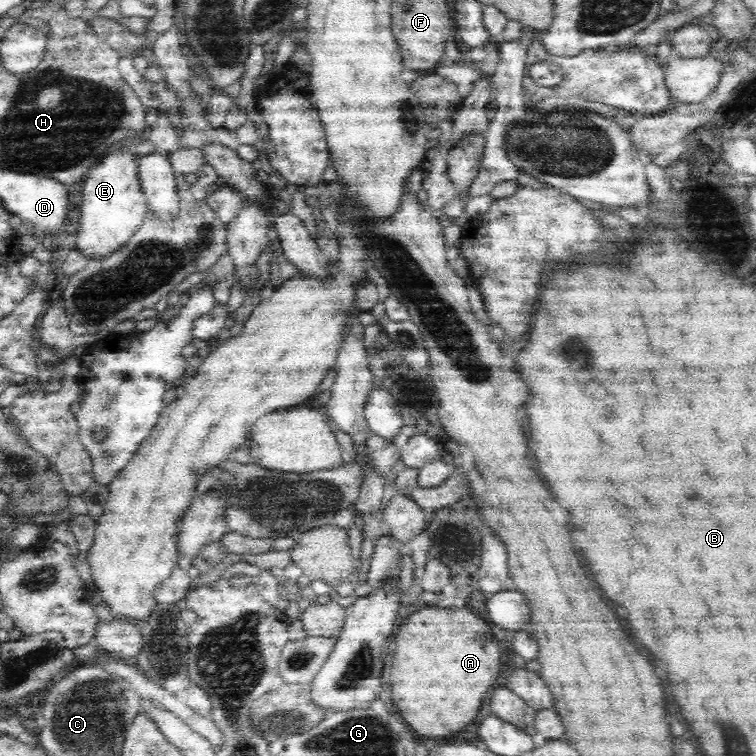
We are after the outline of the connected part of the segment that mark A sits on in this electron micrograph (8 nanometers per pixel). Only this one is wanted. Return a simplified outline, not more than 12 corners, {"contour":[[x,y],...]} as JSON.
{"contour":[[416,608],[390,692],[422,736],[464,730],[500,675],[471,608]]}

